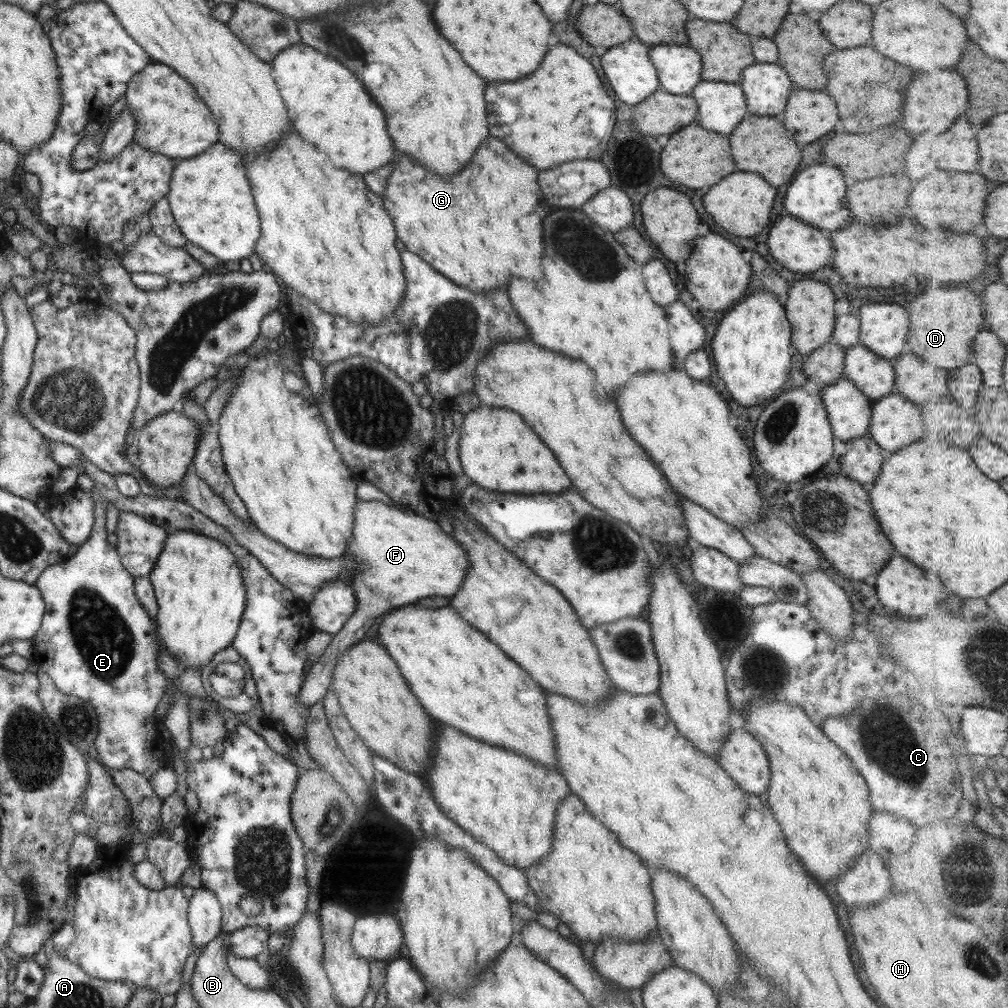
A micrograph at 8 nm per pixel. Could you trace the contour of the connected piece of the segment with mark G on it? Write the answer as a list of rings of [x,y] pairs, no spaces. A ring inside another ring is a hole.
[[[489,138],[489,144],[481,144],[463,172],[455,174],[451,180],[441,180],[435,174],[431,176],[431,172],[411,164],[405,156],[391,156],[387,164],[391,168],[380,195],[382,207],[391,217],[396,238],[408,252],[419,256],[437,273],[471,293],[489,295],[495,288],[506,288],[511,276],[527,282],[542,281],[541,220],[547,214],[547,206],[543,206],[543,193],[535,184],[537,172],[509,152],[499,140]]]

